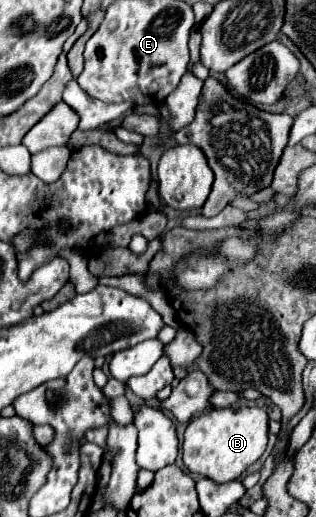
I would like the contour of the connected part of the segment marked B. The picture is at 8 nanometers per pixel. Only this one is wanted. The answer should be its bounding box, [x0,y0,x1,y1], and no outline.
[181,408,269,484]

